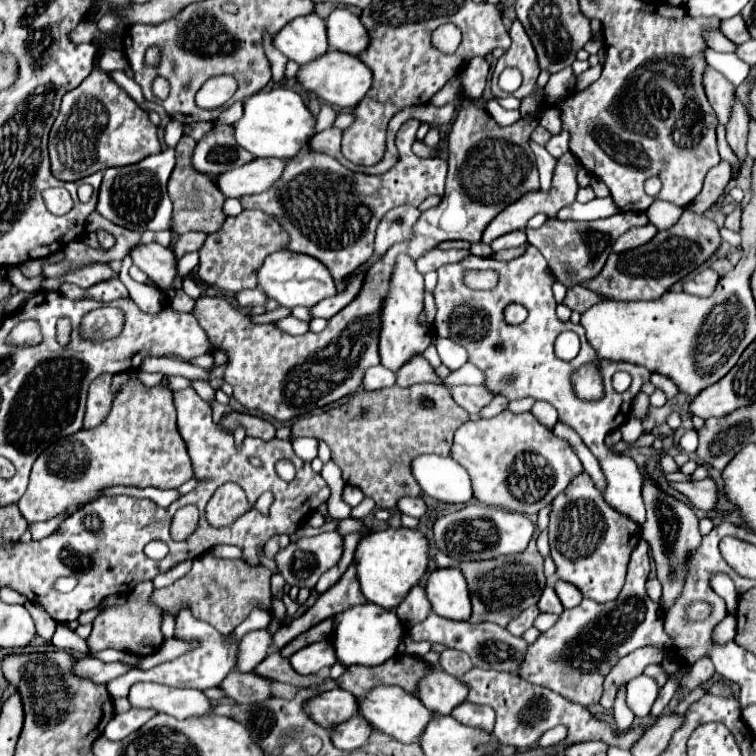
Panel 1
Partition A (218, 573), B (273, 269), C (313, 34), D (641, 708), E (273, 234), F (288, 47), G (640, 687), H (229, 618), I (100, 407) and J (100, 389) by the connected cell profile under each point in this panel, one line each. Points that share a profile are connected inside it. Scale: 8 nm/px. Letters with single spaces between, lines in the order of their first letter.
A H
B
C F
D G
E
I J

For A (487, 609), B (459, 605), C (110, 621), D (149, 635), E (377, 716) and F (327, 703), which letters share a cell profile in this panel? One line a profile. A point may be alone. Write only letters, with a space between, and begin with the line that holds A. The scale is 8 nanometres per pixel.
A
B
C D
E
F

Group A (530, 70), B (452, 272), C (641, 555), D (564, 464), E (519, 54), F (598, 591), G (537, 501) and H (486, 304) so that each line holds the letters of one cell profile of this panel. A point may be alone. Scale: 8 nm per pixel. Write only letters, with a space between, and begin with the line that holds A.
A E
B H
C
D G
F

